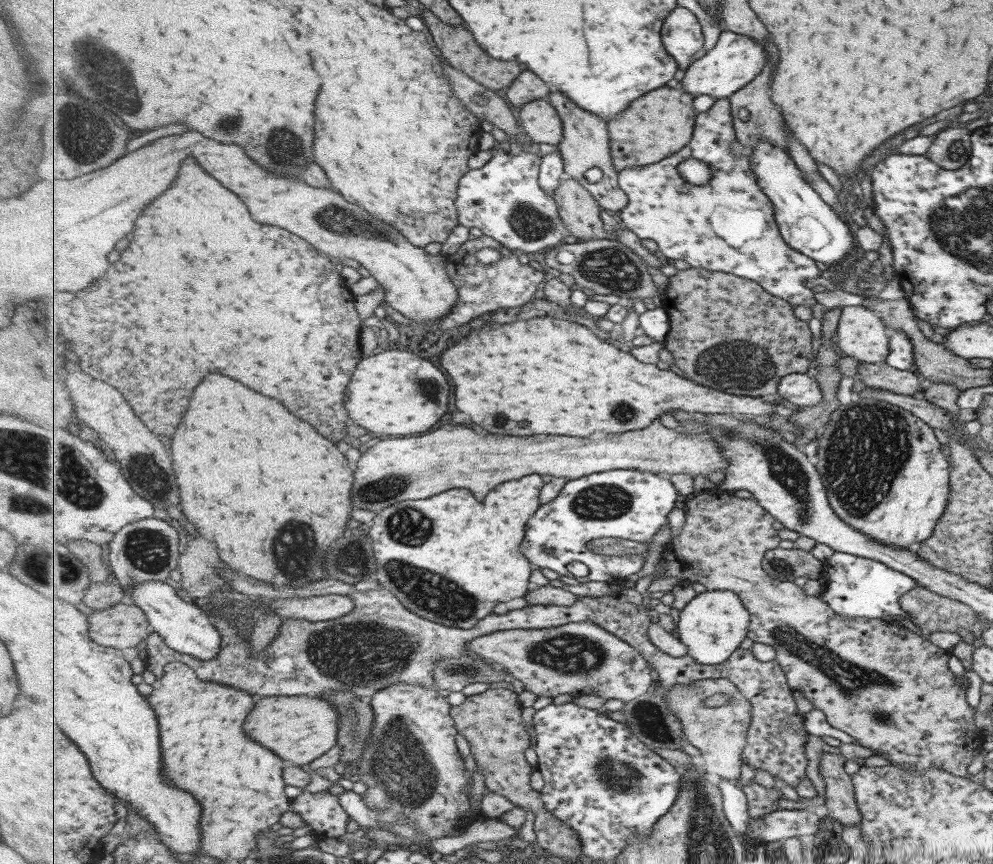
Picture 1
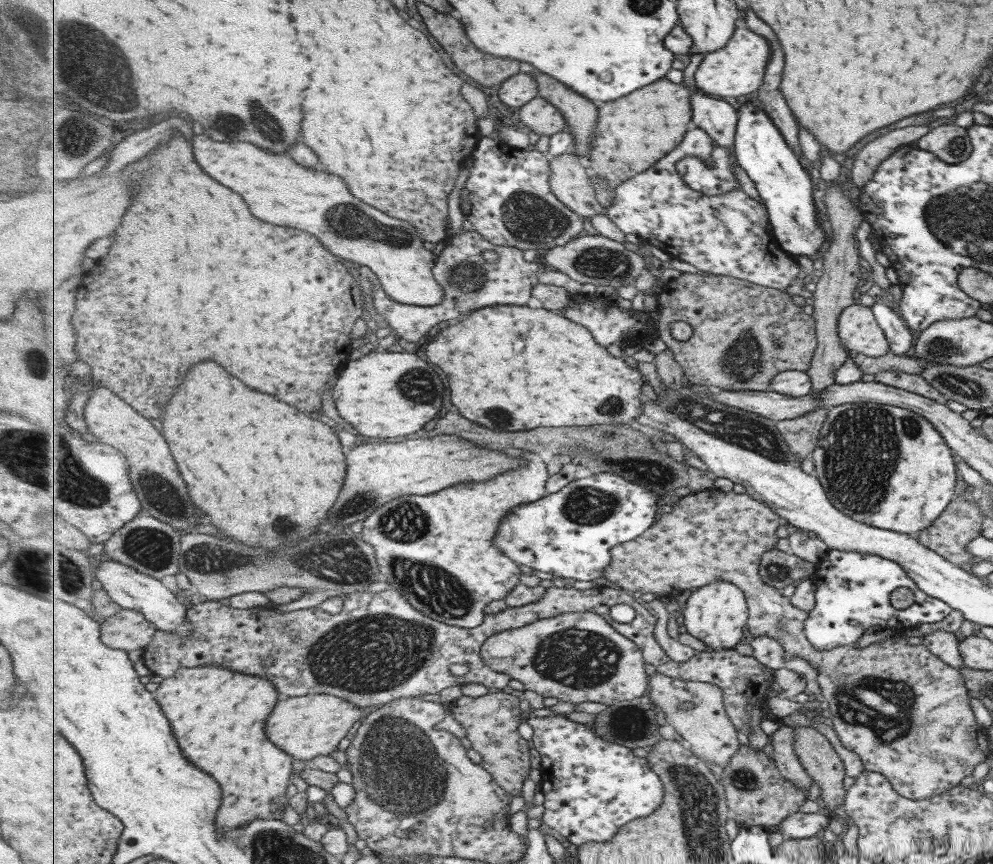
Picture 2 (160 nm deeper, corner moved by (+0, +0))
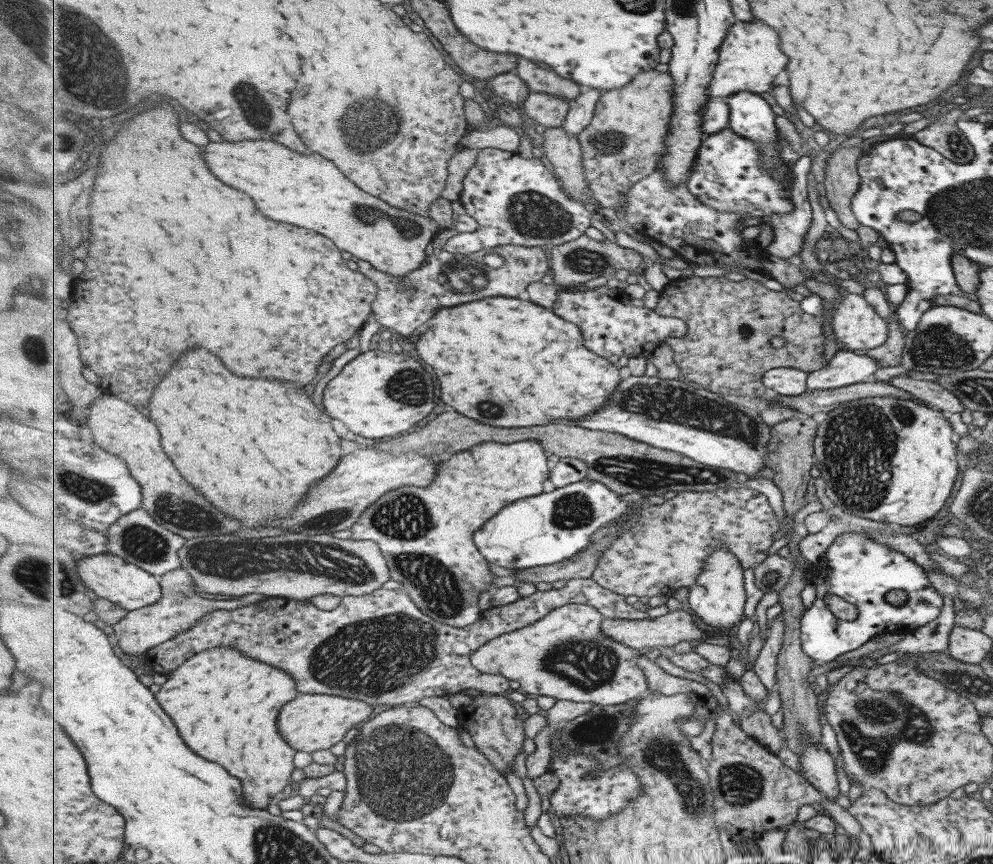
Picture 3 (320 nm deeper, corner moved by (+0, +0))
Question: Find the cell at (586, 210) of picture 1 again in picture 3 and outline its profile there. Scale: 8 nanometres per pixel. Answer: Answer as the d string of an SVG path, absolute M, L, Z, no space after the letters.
M547 127L543 137L543 154L551 162L562 187L573 200L592 204L595 198L585 176L583 149L578 137L565 127Z

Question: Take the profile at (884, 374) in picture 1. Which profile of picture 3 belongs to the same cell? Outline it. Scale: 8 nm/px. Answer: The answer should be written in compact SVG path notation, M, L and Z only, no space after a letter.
M899 375L888 379L886 382L899 390L908 392L920 402L929 404L944 414L960 413L965 409L961 401L955 398L955 395L952 395L935 381L915 380L905 375Z

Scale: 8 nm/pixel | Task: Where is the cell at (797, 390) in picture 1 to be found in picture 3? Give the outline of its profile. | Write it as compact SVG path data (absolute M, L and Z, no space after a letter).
M774 368L766 372L763 382L783 396L799 396L808 390L808 372L798 368Z

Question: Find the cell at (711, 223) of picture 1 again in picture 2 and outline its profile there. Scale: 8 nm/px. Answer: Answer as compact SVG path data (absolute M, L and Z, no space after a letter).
M699 127L690 128L683 142L674 151L669 152L649 170L626 180L615 189L615 204L606 210L606 216L611 218L625 235L636 235L641 242L665 249L671 257L690 263L699 271L787 290L788 286L803 279L805 271L797 262L796 255L783 251L774 233L767 230L767 225L771 223L766 205L753 199L741 185L720 196L707 196L706 193L691 188L679 172L679 162L686 156L697 156L702 164L709 165L715 145L716 142L708 132Z

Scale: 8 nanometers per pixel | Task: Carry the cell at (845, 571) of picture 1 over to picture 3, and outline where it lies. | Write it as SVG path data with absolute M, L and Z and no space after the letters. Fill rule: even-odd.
M841 533L839 536L836 536L832 541L831 544L825 549L824 556L823 556L823 566L821 568L815 568L815 581L811 582L815 586L816 595L815 598L804 614L804 617L802 618L802 647L803 650L812 658L812 660L817 664L820 665L825 662L829 662L831 660L834 660L834 658L837 658L839 654L845 654L845 652L849 652L849 650L855 650L855 648L859 648L862 644L865 644L871 636L875 636L877 634L907 634L912 633L918 626L924 625L926 622L929 622L930 620L933 620L938 614L941 605L942 605L942 596L931 586L930 580L928 579L928 576L923 572L922 566L919 566L915 561L909 560L902 552L896 551L895 549L892 549L891 547L888 547L885 543L880 543L879 541L874 541L873 539L870 539L865 533ZM895 588L900 588L905 590L906 592L906 600L904 601L904 604L901 605L891 605L887 600L884 599L884 596L886 596L887 592L889 590L895 590ZM825 593L831 593L835 596L841 597L843 600L846 600L847 602L850 602L851 604L855 605L855 608L857 609L857 616L855 620L850 621L844 621L839 620L838 618L835 618L829 610L825 608L825 605L823 604L823 601L821 598L823 598L823 595Z

